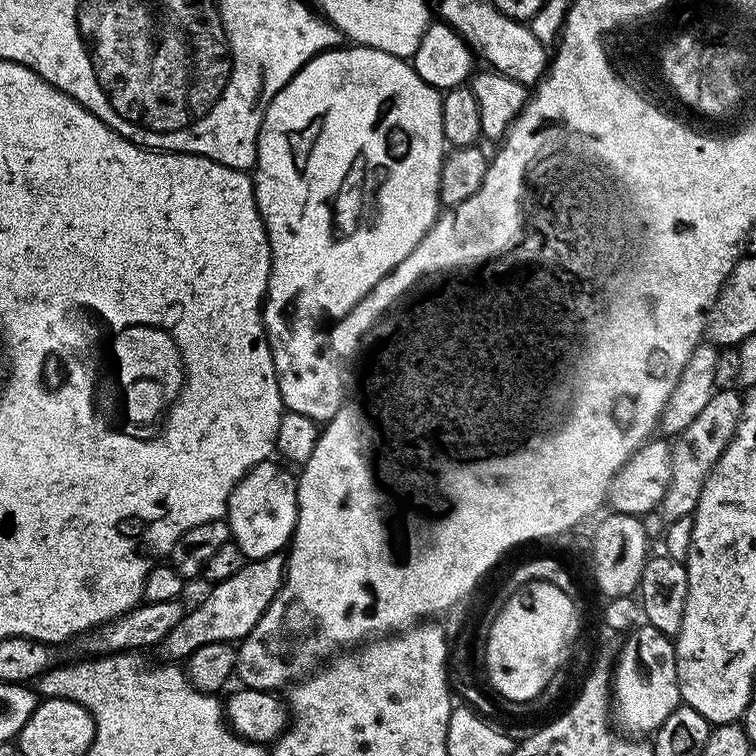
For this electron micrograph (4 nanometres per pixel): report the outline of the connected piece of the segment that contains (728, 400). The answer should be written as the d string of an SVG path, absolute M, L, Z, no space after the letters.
M735 387L721 388L712 395L710 402L698 413L698 418L686 426L686 430L675 437L671 445L672 469L670 470L670 486L666 486L666 494L658 509L658 516L664 522L686 518L695 513L698 498L702 498L702 486L712 473L712 467L726 450L726 446L736 435L745 408L745 397L736 393Z

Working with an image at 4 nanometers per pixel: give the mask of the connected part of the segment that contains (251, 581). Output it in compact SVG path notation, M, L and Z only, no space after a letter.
M277 554L268 556L265 560L248 560L234 578L226 578L222 582L211 585L207 590L208 597L197 606L185 613L182 622L165 638L162 651L172 662L184 662L194 650L206 646L210 642L239 642L267 610L280 590L285 575L285 557Z

